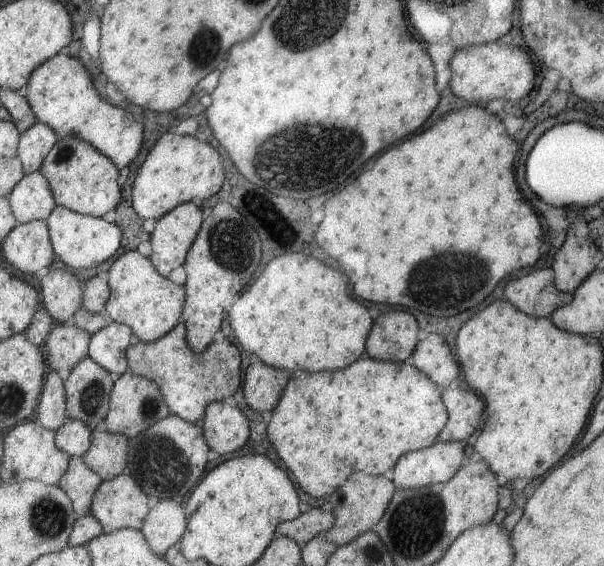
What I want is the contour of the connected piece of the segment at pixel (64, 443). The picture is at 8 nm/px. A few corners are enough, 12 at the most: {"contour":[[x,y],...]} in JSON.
{"contour":[[70,419],[54,431],[54,444],[69,457],[82,457],[90,433]]}

